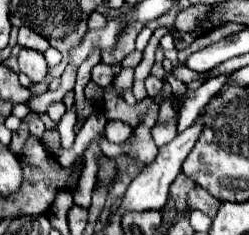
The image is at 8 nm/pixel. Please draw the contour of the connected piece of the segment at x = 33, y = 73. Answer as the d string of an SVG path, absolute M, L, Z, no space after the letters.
M21 49L19 53L19 69L25 73L33 83L41 83L47 77L47 61L41 53L33 49Z

